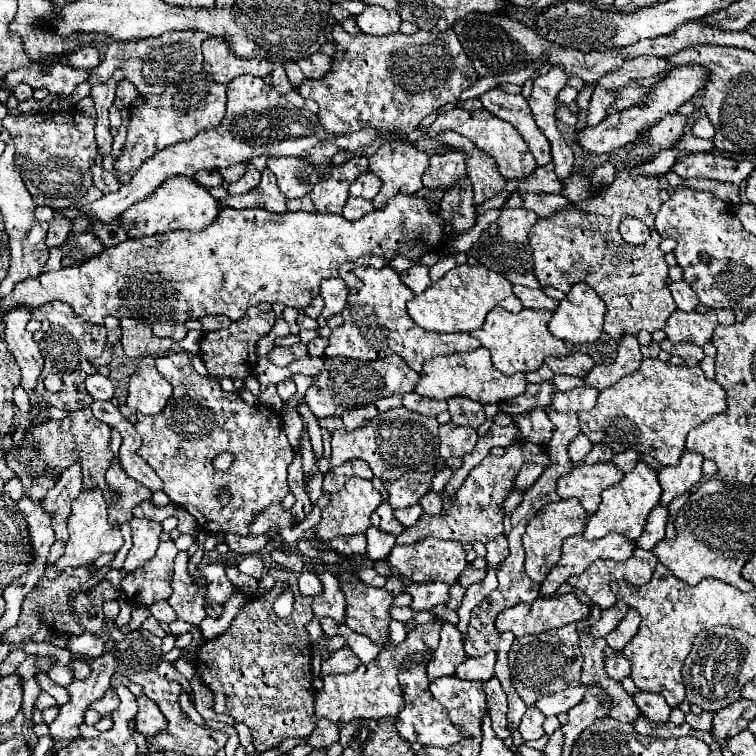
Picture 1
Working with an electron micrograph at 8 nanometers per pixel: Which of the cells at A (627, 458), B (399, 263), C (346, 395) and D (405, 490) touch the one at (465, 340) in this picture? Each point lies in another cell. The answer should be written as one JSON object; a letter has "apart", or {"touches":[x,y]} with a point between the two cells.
{"A":"apart","B":{"touches":[394,270]},"C":{"touches":[376,359]},"D":"apart"}

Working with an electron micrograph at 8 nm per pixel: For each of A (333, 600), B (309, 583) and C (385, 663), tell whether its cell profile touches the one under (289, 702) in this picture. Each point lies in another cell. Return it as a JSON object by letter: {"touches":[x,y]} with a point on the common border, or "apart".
{"A":{"touches":[311,607]},"B":{"touches":[305,596]},"C":{"touches":[313,706]}}

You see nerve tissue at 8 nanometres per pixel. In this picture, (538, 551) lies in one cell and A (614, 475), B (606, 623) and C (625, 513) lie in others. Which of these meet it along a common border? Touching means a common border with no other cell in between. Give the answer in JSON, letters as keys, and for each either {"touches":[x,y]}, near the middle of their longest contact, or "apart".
{"A":{"touches":[579,503]},"B":"apart","C":{"touches":[586,523]}}

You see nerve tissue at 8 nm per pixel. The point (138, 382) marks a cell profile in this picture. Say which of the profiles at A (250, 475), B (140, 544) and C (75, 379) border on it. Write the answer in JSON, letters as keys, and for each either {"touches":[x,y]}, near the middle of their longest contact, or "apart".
{"A":{"touches":[169,396]},"B":"apart","C":"apart"}

